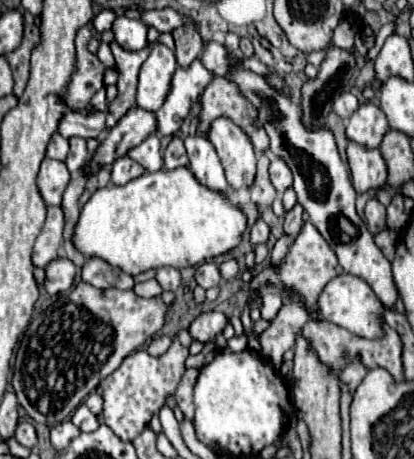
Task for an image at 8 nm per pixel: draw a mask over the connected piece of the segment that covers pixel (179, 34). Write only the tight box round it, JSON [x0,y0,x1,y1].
[172,24,204,68]

